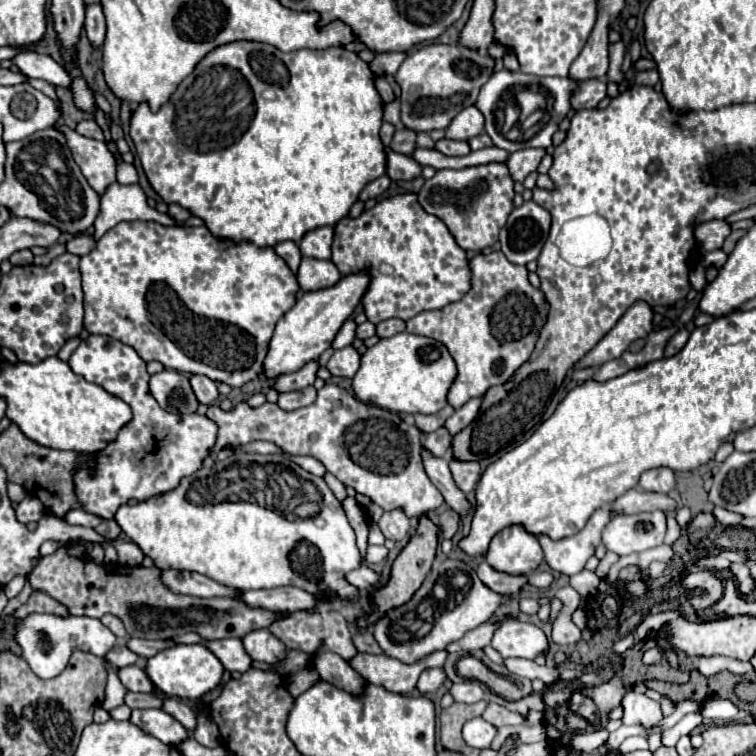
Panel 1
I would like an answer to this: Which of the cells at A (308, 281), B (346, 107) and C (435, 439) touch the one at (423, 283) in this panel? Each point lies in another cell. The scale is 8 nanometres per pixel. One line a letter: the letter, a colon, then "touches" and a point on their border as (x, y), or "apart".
A: touches (336, 267)
B: touches (341, 219)
C: apart

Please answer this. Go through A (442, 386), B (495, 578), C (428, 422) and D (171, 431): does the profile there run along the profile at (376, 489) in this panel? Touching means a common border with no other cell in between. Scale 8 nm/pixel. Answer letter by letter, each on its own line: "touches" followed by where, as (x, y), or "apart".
A: touches (376, 405)
B: apart
C: touches (417, 428)
D: touches (217, 431)

